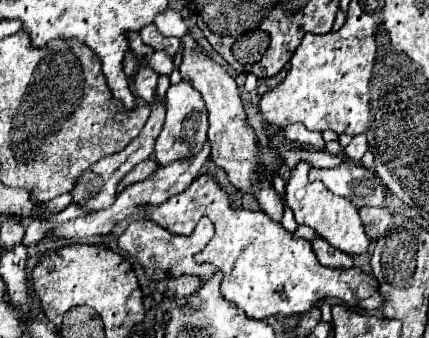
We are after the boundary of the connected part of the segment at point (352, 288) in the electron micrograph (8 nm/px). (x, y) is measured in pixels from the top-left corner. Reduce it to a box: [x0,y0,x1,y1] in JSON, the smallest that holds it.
[139,173,381,321]

